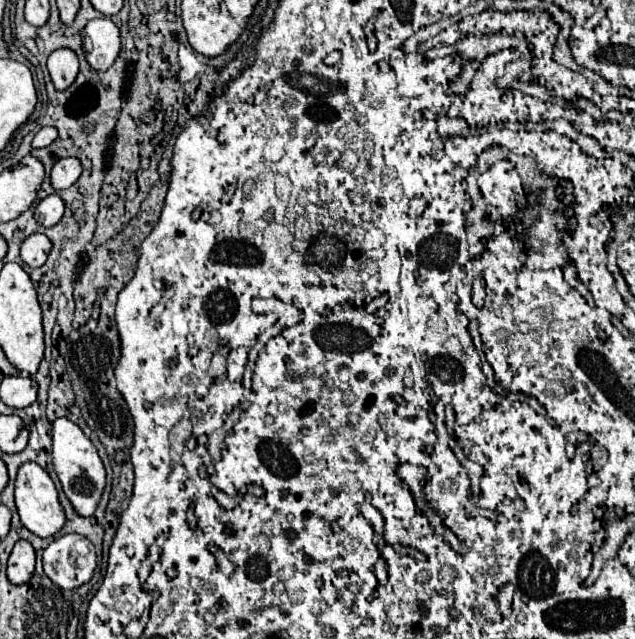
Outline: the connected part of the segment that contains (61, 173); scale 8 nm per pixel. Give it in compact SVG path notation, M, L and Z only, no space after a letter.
M66 157L54 163L52 173L50 173L50 183L56 191L60 189L68 189L70 185L74 185L78 181L82 173L82 165L76 157Z

